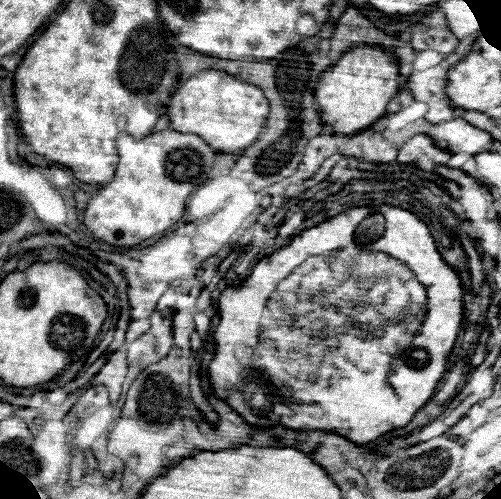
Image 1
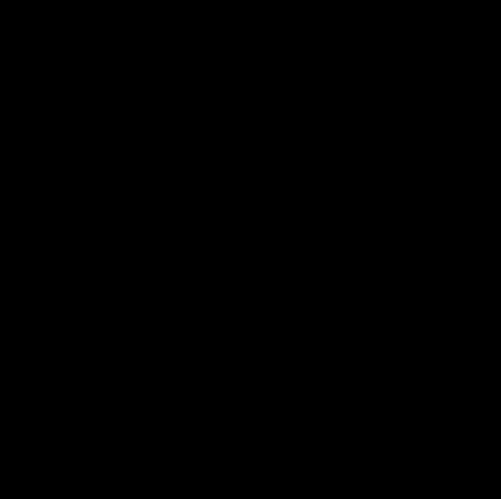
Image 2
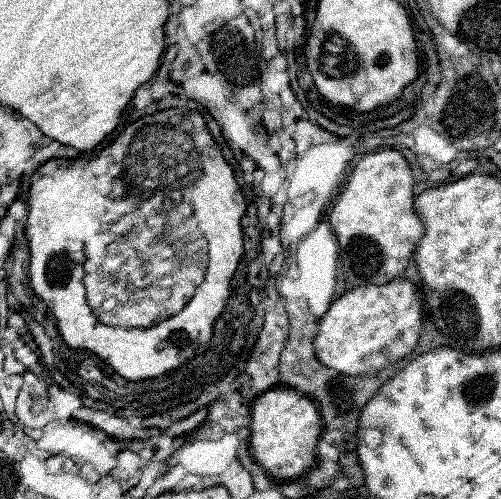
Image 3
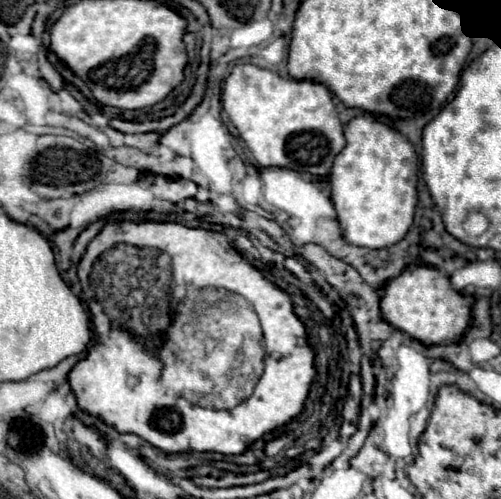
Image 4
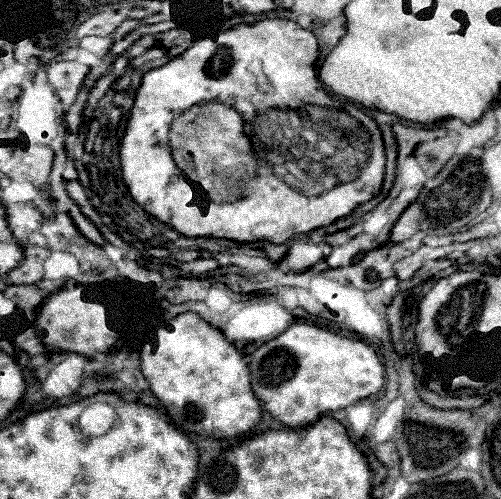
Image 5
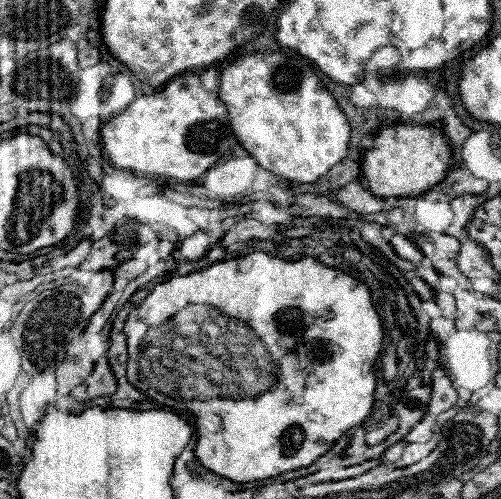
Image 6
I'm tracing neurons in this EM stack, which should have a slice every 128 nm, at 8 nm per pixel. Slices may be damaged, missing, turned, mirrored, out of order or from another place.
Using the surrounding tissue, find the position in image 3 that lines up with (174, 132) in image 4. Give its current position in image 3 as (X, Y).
(315, 125)

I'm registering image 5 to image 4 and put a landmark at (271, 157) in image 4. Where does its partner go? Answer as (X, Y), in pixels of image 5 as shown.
(293, 334)

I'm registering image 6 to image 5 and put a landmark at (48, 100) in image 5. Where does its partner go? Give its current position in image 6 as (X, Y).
(468, 377)

